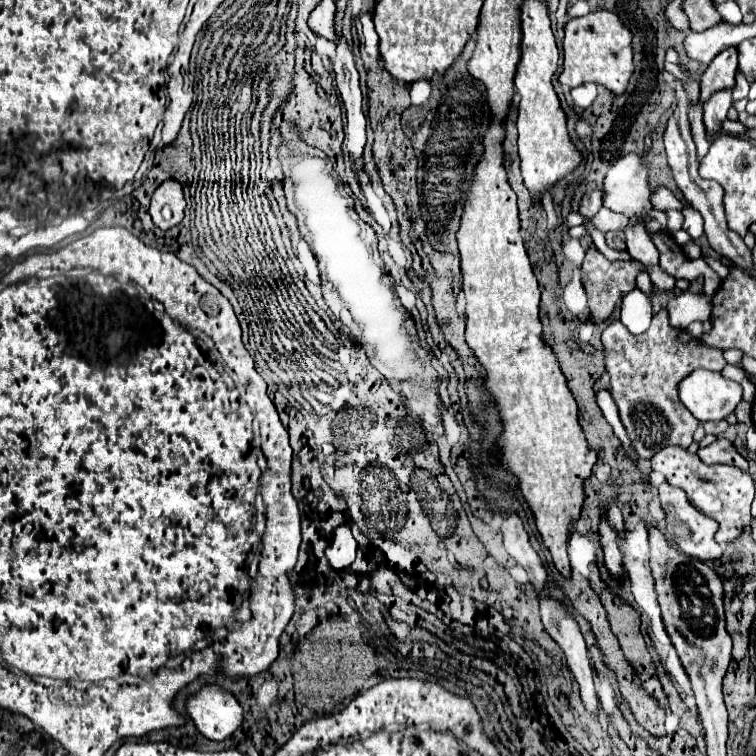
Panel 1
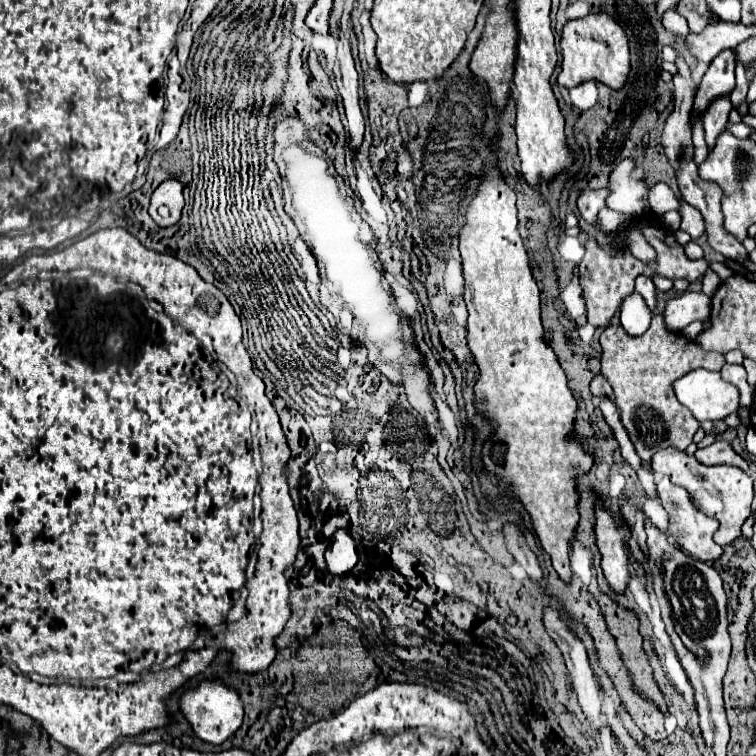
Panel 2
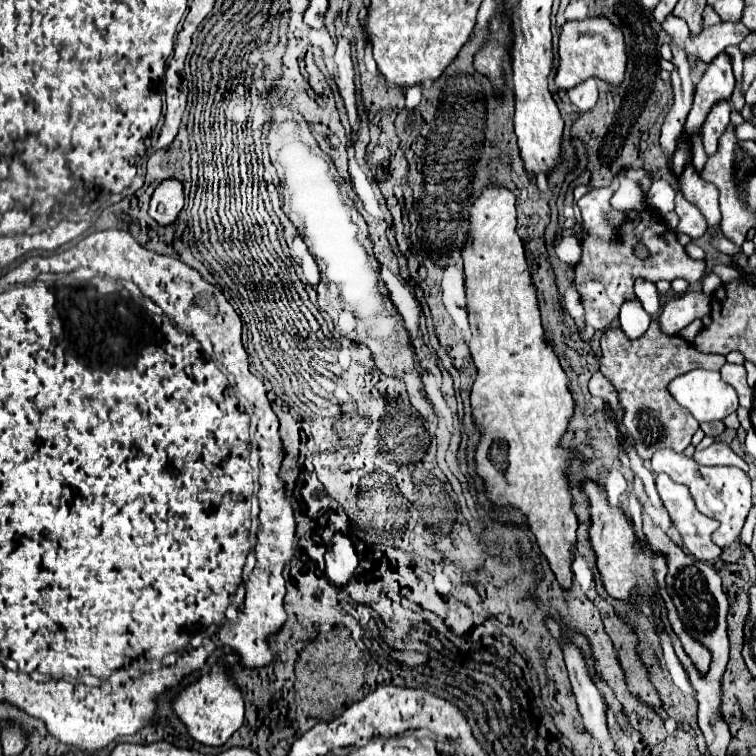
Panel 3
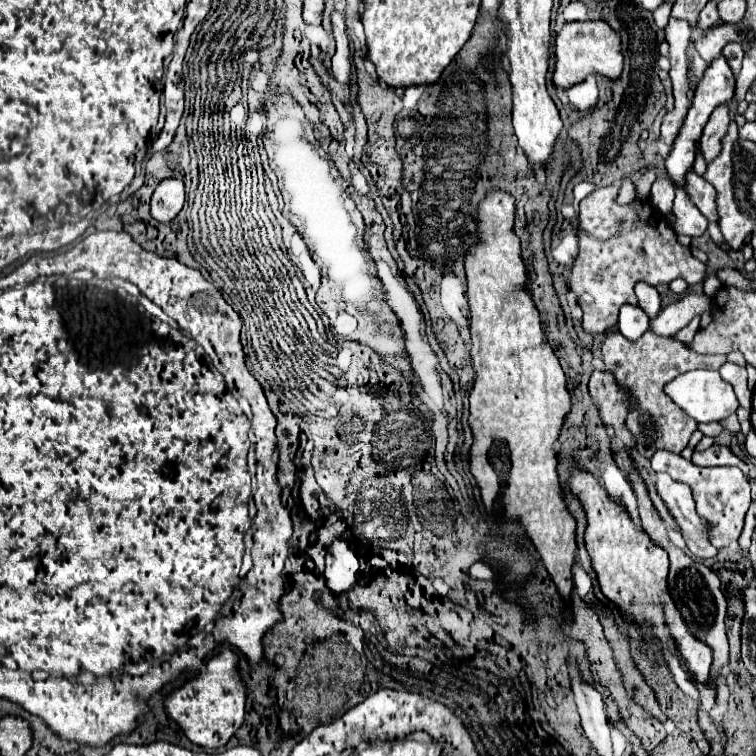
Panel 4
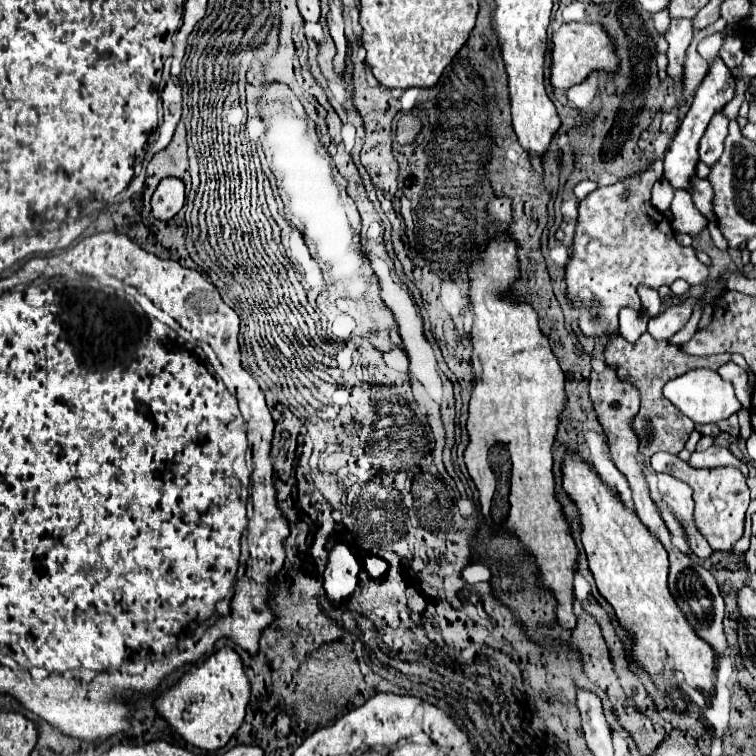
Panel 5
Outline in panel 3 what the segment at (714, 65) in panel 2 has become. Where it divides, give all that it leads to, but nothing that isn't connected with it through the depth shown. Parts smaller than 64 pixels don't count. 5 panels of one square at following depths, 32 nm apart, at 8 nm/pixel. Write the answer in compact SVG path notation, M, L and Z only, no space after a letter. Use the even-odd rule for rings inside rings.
M722 52L720 56L716 56L710 62L700 84L696 86L694 106L688 114L688 124L686 124L688 136L692 136L694 132L698 132L702 128L704 116L708 116L712 104L716 104L720 100L728 100L732 96L732 90L734 90L732 58L730 58L730 54Z

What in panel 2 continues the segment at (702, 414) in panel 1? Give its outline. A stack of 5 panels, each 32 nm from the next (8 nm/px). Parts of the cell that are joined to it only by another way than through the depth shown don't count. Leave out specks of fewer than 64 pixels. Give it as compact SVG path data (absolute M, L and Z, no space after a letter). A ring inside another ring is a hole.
M692 370L674 384L674 392L698 422L724 420L740 406L740 392L734 384L722 380L720 372Z

